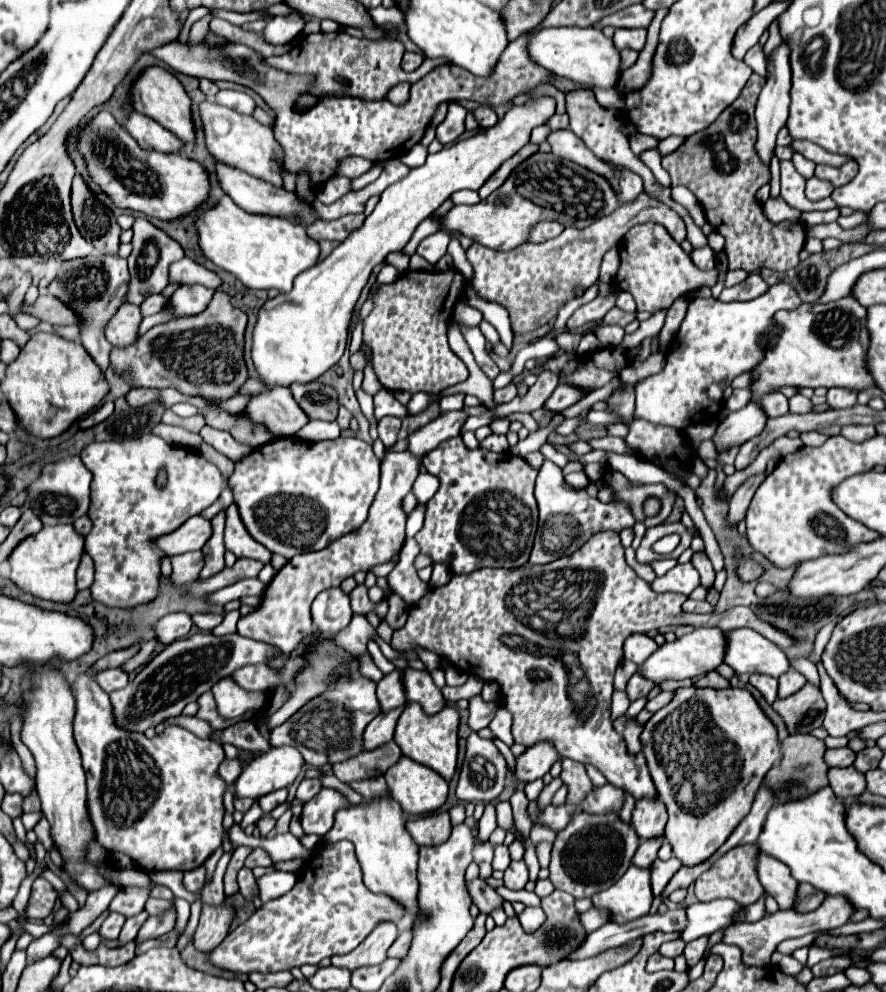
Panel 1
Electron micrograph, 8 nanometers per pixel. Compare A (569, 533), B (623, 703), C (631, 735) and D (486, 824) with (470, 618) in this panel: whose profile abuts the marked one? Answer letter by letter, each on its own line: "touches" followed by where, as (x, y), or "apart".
A: touches (576, 550)
B: touches (610, 706)
C: touches (624, 740)
D: apart

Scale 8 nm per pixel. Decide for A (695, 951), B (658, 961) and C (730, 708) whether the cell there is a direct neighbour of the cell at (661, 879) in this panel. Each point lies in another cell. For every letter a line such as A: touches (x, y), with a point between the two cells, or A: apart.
A: apart
B: apart
C: touches (678, 859)

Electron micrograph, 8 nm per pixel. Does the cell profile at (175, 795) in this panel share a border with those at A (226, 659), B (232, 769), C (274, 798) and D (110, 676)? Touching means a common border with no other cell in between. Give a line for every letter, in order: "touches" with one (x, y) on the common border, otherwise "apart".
A: touches (115, 721)
B: touches (219, 775)
C: apart
D: touches (100, 686)

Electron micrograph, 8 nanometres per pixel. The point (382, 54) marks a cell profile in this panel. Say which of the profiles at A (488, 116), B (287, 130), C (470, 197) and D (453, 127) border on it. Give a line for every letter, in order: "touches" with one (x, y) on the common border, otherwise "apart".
A: apart
B: touches (292, 72)
C: apart
D: apart

